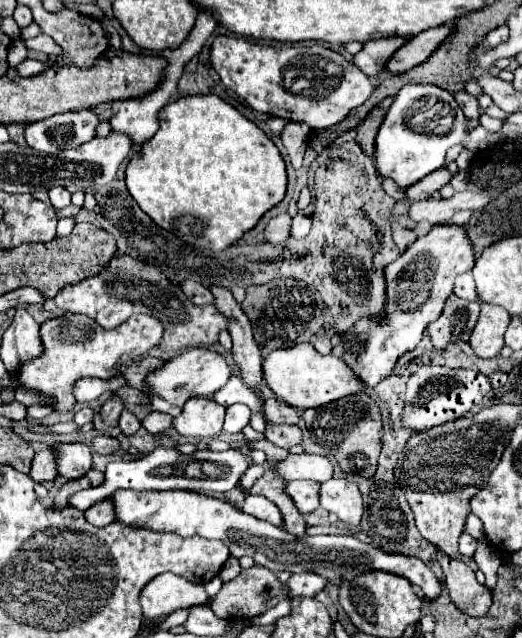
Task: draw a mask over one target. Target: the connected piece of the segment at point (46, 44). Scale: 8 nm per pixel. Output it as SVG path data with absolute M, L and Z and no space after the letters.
M41 33L34 38L26 40L25 45L27 49L38 50L47 53L49 57L59 65L64 64L60 46L58 46L53 39L46 34Z

